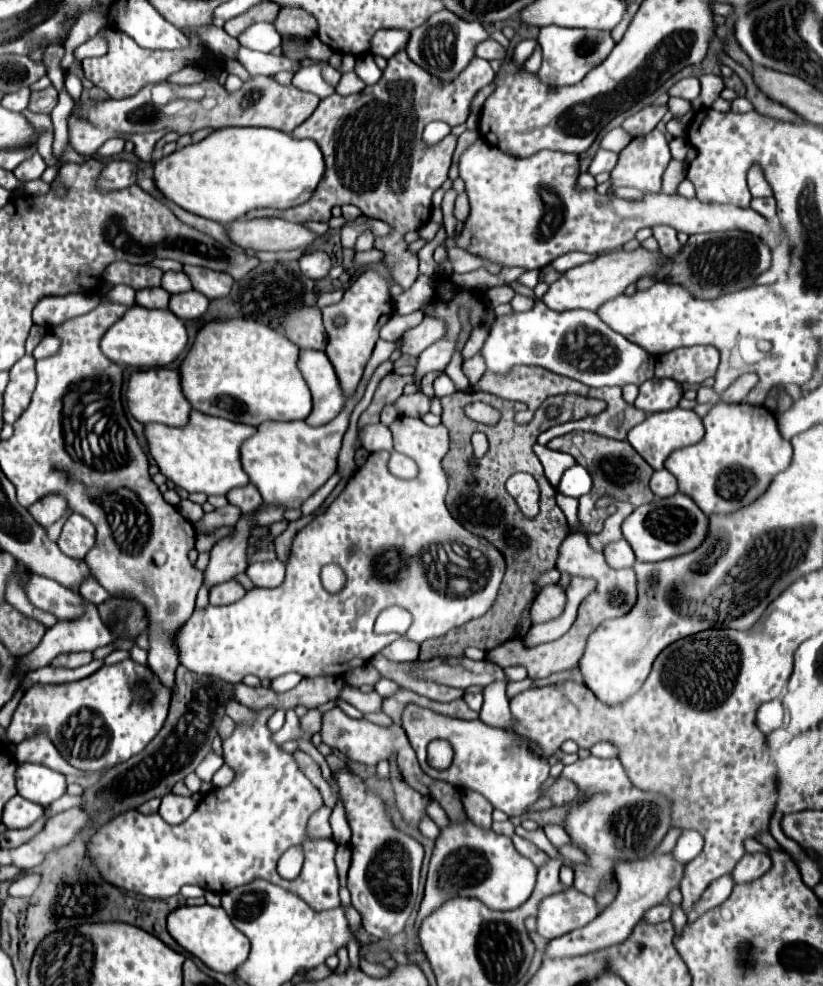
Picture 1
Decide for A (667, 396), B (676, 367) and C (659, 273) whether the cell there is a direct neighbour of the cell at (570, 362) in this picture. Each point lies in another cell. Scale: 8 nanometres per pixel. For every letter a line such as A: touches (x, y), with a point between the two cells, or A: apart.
A: touches (646, 381)
B: touches (654, 366)
C: touches (565, 310)

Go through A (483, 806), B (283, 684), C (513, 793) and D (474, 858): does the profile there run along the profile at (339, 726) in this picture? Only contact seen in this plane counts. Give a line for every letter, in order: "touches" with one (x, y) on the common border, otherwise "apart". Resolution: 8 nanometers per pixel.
A: touches (462, 803)
B: apart
C: touches (419, 762)
D: touches (458, 820)

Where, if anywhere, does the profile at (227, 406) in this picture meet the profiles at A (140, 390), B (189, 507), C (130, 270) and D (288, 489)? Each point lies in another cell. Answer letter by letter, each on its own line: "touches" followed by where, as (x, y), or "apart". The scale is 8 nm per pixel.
A: touches (182, 390)
B: apart
C: apart
D: touches (279, 420)

